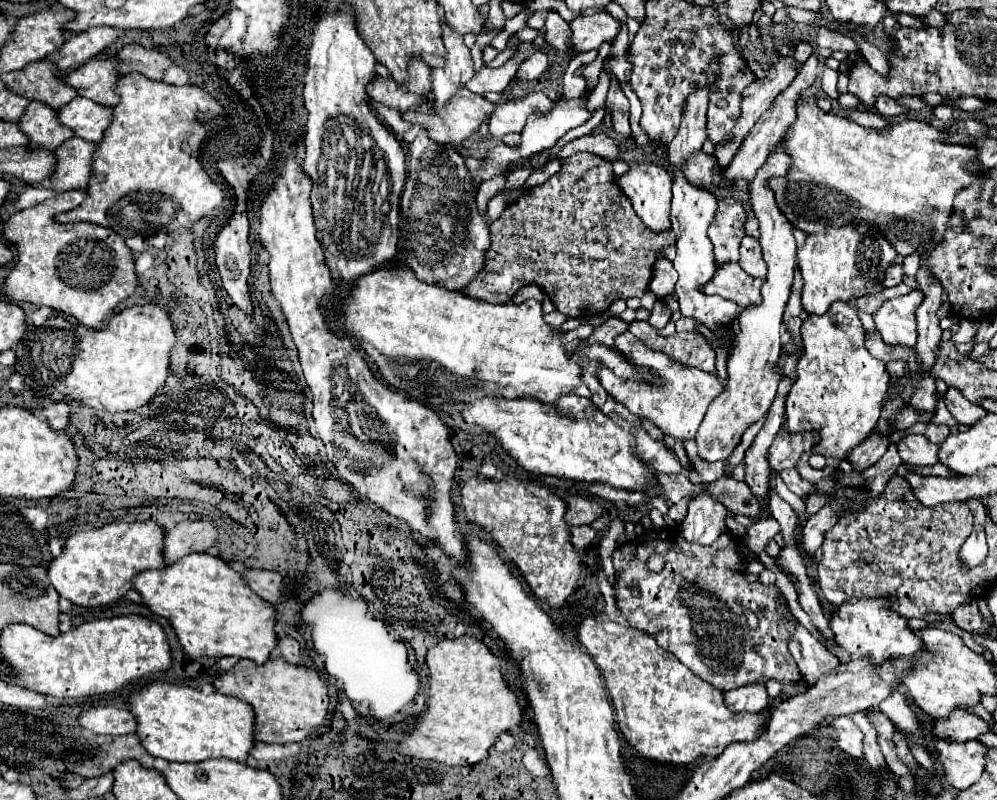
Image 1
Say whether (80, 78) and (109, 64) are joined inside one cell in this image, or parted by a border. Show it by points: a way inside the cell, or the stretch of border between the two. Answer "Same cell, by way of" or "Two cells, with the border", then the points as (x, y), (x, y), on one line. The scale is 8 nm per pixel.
Same cell, by way of (83, 79), (91, 71)

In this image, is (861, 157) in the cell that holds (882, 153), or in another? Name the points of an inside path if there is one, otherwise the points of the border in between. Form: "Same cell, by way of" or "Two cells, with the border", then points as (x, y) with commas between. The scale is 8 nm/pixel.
Same cell, by way of (869, 153)

